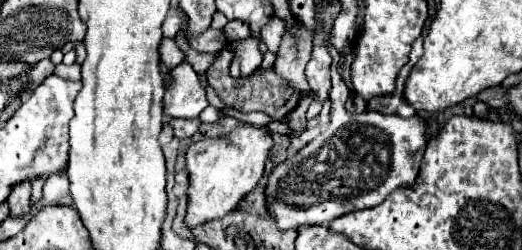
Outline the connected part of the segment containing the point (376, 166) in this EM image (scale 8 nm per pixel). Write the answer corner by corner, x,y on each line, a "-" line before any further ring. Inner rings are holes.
328,44
328,50
333,58
331,64
331,92
329,100
333,104
331,108
331,122
325,132
321,132
317,138
313,138
305,148
301,148
293,158
279,164
267,182
267,208
273,214
277,226
281,230
285,228
297,228
301,230
305,224
329,224
329,220
335,220
337,216
343,216
345,212
361,210
361,208
373,208
381,204
393,190
401,186
411,186
419,174
419,164
423,160
427,136
425,136
425,120
421,118
401,118
397,114
385,116
375,110
367,110
367,114
353,114
345,110
345,100
349,98
349,90
343,84
341,74
337,72
340,54
335,47

